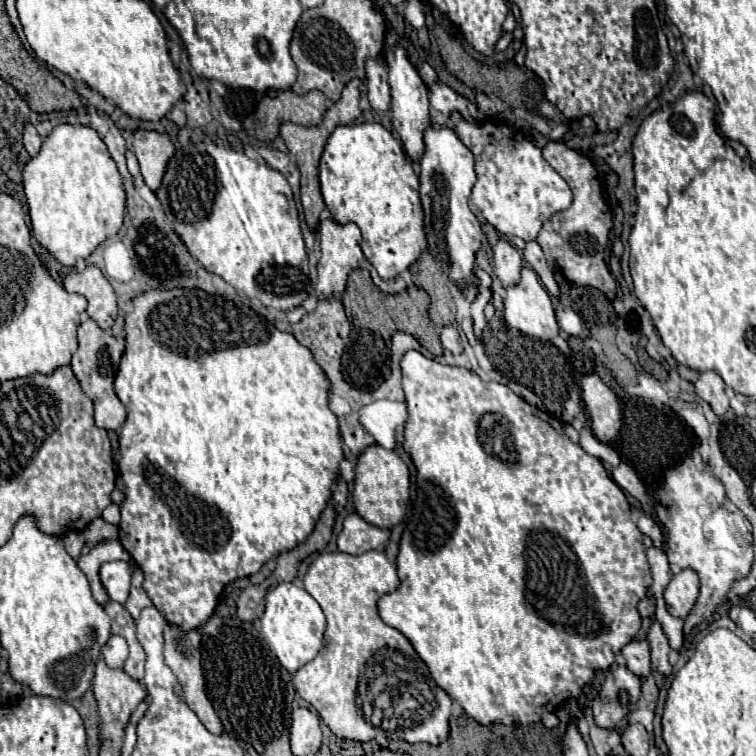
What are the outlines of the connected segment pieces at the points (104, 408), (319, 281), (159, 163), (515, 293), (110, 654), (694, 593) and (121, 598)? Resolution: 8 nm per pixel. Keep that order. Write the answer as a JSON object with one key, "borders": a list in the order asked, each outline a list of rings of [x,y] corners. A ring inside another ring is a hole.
{"borders":[[[[84,318],[80,328],[78,328],[78,358],[80,358],[80,366],[72,366],[76,378],[80,380],[82,390],[88,394],[88,398],[94,402],[94,420],[98,428],[104,430],[114,430],[118,432],[120,426],[126,420],[126,408],[120,402],[120,398],[114,394],[114,376],[120,364],[120,356],[124,352],[124,344],[118,342],[112,334],[106,334],[106,330],[102,330],[94,320]]],[[[324,220],[320,222],[318,228],[318,244],[320,244],[320,260],[316,266],[316,296],[318,298],[338,298],[344,292],[346,286],[346,276],[358,268],[360,260],[364,258],[362,254],[362,234],[354,222],[338,224],[336,220]]],[[[138,128],[132,136],[132,146],[140,162],[144,182],[148,184],[150,190],[156,190],[162,182],[166,164],[174,154],[174,142],[170,134]]],[[[522,268],[520,282],[508,286],[504,306],[504,318],[508,326],[518,328],[532,338],[542,338],[548,342],[558,336],[558,324],[554,318],[550,294],[540,284],[532,268]]],[[[112,634],[112,636],[108,638],[108,642],[102,646],[102,658],[106,660],[106,664],[108,664],[110,668],[122,668],[126,656],[128,656],[126,640],[124,640],[122,636]]],[[[682,570],[680,574],[674,574],[664,590],[668,612],[676,618],[686,618],[694,602],[698,600],[698,588],[700,580],[692,570]]],[[[106,562],[100,568],[100,578],[110,598],[124,604],[130,590],[130,566],[126,562]]]]}

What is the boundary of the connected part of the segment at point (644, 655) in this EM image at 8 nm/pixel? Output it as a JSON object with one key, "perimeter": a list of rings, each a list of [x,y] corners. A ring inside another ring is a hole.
{"perimeter":[[[634,638],[630,644],[626,644],[622,648],[622,654],[626,658],[626,666],[638,674],[638,676],[646,676],[650,674],[650,646],[648,646],[648,638]]]}

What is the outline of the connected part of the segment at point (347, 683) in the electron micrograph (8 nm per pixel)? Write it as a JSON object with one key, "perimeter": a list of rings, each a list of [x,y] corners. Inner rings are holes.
{"perimeter":[[[370,550],[360,556],[350,556],[344,552],[318,554],[306,570],[304,586],[308,594],[324,610],[324,616],[326,616],[324,646],[312,662],[304,664],[296,672],[294,688],[308,704],[316,708],[324,724],[338,738],[368,742],[375,738],[376,728],[382,728],[388,738],[402,738],[410,744],[414,742],[440,744],[448,736],[448,718],[452,710],[452,698],[440,686],[436,686],[430,672],[426,672],[426,666],[422,664],[420,656],[412,648],[410,640],[396,628],[384,624],[384,620],[378,616],[376,600],[382,594],[396,590],[398,584],[400,582],[396,576],[396,564],[392,564],[386,558],[384,550]]]}

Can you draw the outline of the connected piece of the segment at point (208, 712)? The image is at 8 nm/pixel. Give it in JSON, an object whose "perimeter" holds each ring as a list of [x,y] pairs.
{"perimeter":[[[166,626],[166,630],[164,630],[164,660],[166,660],[168,668],[174,672],[174,676],[178,678],[178,682],[184,690],[184,696],[186,696],[186,704],[200,718],[200,722],[206,726],[206,730],[212,732],[212,734],[224,734],[222,722],[220,722],[220,718],[218,718],[216,710],[212,708],[212,702],[208,700],[206,694],[201,655],[200,650],[198,650],[200,643],[201,634],[198,634],[198,630],[192,630],[192,632],[184,634],[184,632],[176,630],[174,626]]]}

